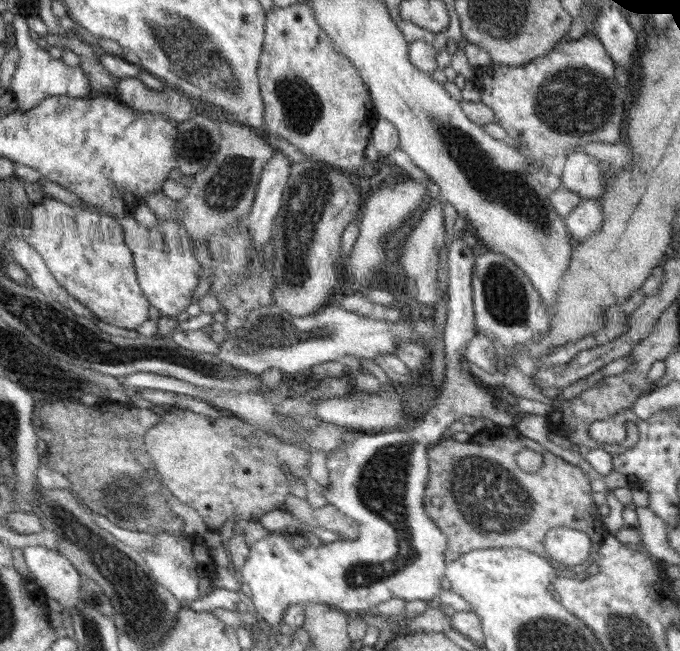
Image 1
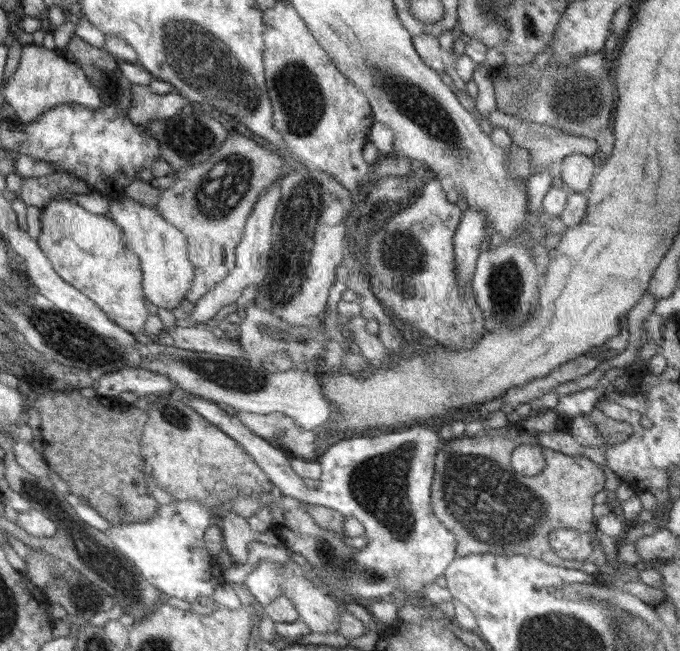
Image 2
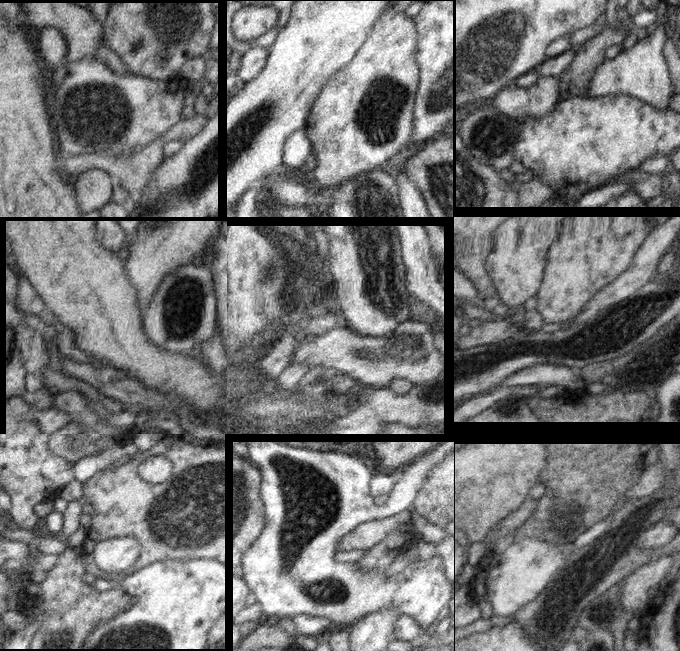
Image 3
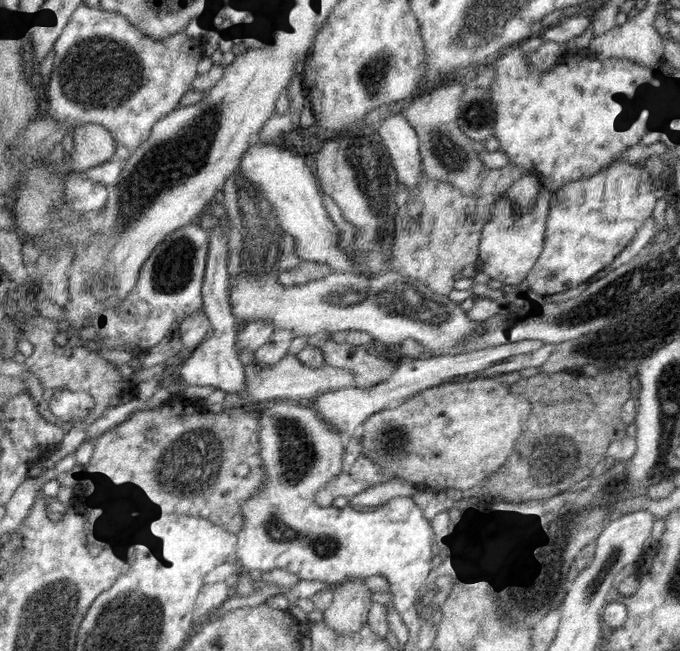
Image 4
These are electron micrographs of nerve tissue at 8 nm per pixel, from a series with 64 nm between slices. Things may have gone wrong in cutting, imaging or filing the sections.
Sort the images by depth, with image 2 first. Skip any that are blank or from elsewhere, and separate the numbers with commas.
2, 3, 1, 4

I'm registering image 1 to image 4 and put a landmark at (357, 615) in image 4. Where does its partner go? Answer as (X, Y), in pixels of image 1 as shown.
(323, 647)

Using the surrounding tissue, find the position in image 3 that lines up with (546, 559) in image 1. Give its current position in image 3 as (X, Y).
(140, 568)

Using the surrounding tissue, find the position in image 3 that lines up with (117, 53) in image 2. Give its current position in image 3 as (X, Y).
(565, 48)

